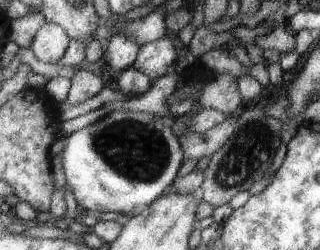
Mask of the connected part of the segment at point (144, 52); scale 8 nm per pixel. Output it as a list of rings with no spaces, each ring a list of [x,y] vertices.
[[[167,34],[140,47],[133,66],[142,71],[149,79],[166,75],[175,65],[179,53],[174,40]]]

